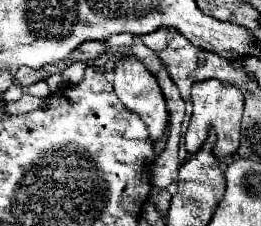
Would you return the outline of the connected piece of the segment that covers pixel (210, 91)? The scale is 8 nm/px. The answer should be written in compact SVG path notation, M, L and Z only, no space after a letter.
M203 80L197 82L191 90L191 102L193 102L193 116L185 134L185 150L191 156L201 148L201 144L207 140L209 130L217 134L217 142L213 146L213 154L219 160L225 160L227 156L233 156L239 148L239 130L241 130L241 114L243 114L243 94L233 84L221 82L221 80Z

